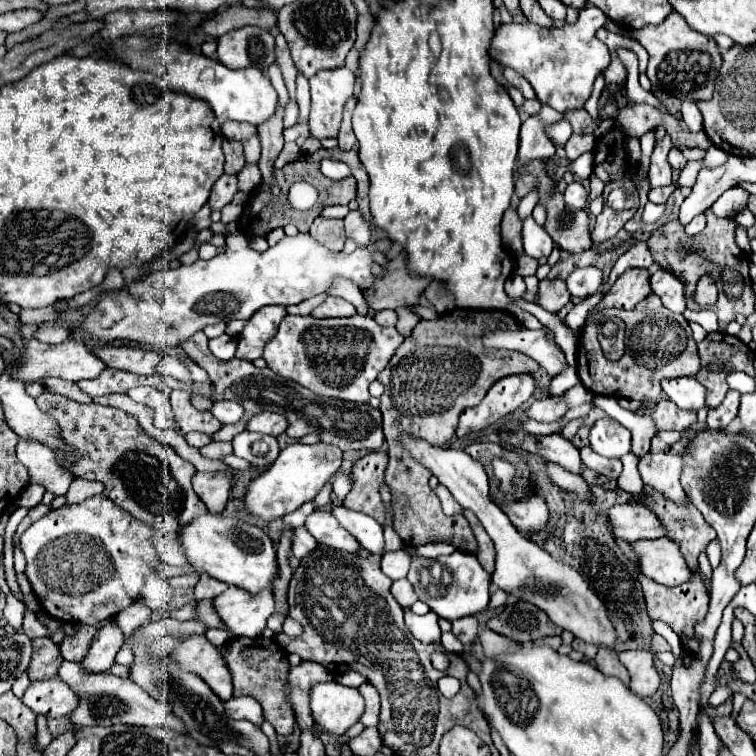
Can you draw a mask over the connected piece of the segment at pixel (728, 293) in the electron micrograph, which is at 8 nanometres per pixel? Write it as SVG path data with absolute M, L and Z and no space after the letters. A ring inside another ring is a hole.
M705 209L705 217L707 217L707 227L693 237L685 235L683 225L679 225L677 219L665 223L663 227L651 233L649 249L653 253L655 263L673 271L681 281L685 281L689 309L699 309L699 305L693 301L693 293L699 277L705 273L711 273L715 277L719 287L719 299L715 305L711 305L711 311L717 313L719 331L725 333L725 327L735 319L735 313L743 313L745 317L755 313L755 293L751 289L751 277L749 277L749 255L741 251L741 261L739 261L739 247L735 243L735 229L733 229L735 225L731 219L729 221L721 219L711 209Z

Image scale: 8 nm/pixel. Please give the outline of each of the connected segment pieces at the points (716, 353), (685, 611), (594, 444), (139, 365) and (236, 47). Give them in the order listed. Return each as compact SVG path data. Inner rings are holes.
M707 335L699 343L701 371L695 375L697 381L707 389L705 403L715 407L723 401L729 391L725 377L733 371L743 371L755 377L753 361L755 353L737 337L731 335Z
M697 573L687 583L667 587L661 583L641 583L643 585L643 597L647 603L647 613L651 619L661 619L671 625L671 629L681 637L683 643L689 639L695 639L695 625L705 619L707 607L709 607L709 593Z
M599 419L589 431L589 447L609 459L621 459L631 451L631 433L615 419Z
M97 345L93 347L93 353L113 369L131 371L139 375L153 375L155 365L161 361L161 353L141 349L141 347L115 347L115 345Z
M241 27L217 39L217 59L229 69L255 67L265 71L275 61L275 39L259 27Z

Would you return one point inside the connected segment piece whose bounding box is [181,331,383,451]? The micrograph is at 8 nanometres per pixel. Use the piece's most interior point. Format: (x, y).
(348, 425)

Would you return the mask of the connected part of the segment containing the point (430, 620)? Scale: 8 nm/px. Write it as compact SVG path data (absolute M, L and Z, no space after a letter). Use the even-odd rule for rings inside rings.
M405 609L405 623L409 627L409 631L413 633L413 637L417 637L421 643L439 643L441 641L441 629L437 625L437 615L435 613L427 613L423 617L413 615L409 609Z

